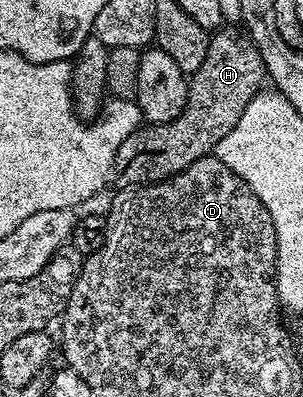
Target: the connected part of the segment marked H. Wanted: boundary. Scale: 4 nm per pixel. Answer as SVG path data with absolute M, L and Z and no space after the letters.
M217 31L210 36L207 56L203 58L203 67L199 67L199 71L191 74L191 80L188 82L189 99L181 114L173 120L177 127L171 131L168 128L167 131L157 131L159 147L165 149L167 157L175 159L175 172L177 173L191 167L191 163L195 163L201 157L210 156L216 150L219 139L223 139L223 135L227 135L227 131L231 131L231 127L239 123L239 115L243 115L247 103L251 103L253 96L262 88L261 80L263 82L266 80L267 74L263 59L248 36L236 37L233 33L225 32Z

